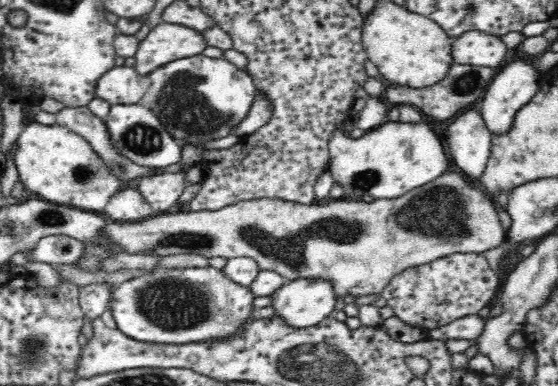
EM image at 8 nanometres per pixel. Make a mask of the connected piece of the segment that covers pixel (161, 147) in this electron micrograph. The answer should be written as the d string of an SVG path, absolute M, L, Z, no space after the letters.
M138 104L114 105L103 119L113 147L130 162L144 168L166 168L180 160L181 144L172 138L153 110Z

